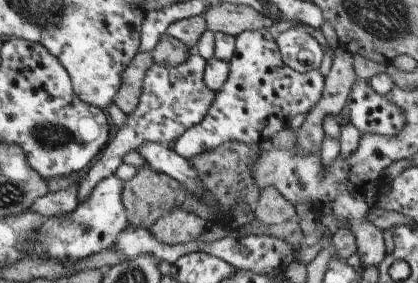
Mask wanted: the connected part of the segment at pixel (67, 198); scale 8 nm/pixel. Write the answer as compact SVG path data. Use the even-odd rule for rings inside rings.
M77 182L68 187L68 189L62 189L62 191L56 191L56 193L48 193L44 197L38 197L34 203L30 206L30 209L26 211L34 211L44 217L54 217L60 215L66 215L76 209L78 205L78 187L80 183Z

